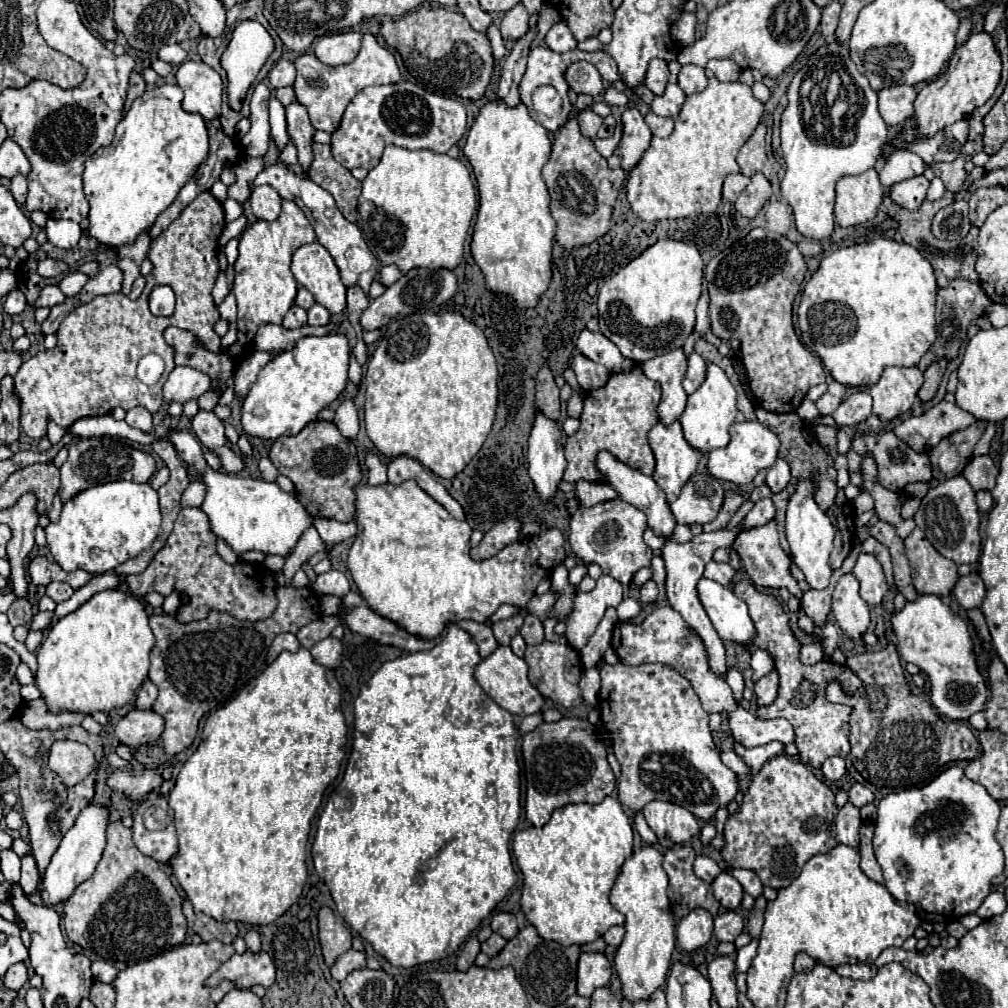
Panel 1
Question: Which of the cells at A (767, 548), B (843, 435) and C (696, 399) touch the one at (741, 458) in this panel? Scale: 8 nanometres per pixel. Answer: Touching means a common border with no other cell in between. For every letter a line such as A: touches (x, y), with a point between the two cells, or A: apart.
A: apart
B: apart
C: touches (728, 441)

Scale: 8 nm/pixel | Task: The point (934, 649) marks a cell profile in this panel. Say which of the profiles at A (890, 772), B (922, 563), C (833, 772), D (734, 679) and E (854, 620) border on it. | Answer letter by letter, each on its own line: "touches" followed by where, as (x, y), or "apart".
A: touches (937, 711)
B: touches (930, 594)
C: apart
D: apart
E: apart

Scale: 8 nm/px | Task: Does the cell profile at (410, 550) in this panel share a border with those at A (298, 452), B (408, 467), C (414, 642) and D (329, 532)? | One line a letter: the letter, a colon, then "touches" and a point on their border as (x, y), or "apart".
A: touches (355, 500)
B: touches (428, 494)
C: touches (400, 625)
D: touches (356, 528)

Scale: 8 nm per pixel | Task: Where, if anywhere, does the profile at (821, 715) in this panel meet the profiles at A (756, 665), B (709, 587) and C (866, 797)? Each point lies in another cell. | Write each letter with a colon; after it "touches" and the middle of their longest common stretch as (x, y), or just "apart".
A: touches (767, 653)
B: touches (748, 613)
C: apart

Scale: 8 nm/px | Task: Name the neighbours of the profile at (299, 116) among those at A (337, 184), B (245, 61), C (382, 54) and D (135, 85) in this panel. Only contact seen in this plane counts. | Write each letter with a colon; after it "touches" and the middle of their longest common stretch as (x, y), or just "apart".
A: touches (312, 157)
B: apart
C: touches (307, 113)
D: apart

